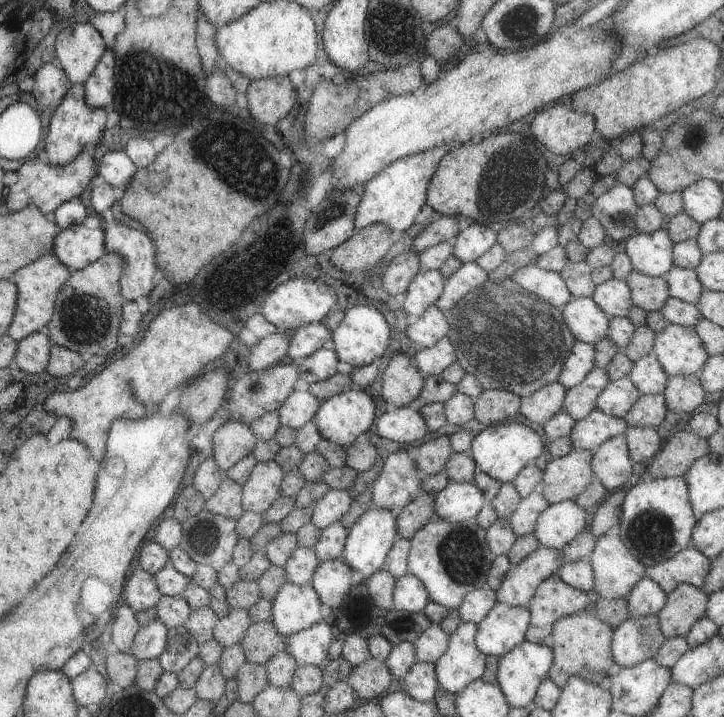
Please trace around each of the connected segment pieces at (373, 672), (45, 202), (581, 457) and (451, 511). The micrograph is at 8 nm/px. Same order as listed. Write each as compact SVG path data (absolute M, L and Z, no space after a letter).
M369 656L363 662L352 666L343 680L347 681L357 698L371 701L387 693L393 676L384 661Z
M87 148L63 166L50 165L49 163L41 164L37 158L30 159L19 167L16 175L15 182L7 187L7 194L4 194L4 200L2 200L7 212L14 213L24 206L33 205L37 210L47 215L70 198L78 198L79 194L83 192L83 188L87 186L87 182L96 176L96 171L90 148Z
M571 449L565 456L552 458L542 472L539 494L548 504L574 499L592 479L592 451Z
M450 481L434 495L434 515L454 523L468 521L484 504L484 496L475 485Z

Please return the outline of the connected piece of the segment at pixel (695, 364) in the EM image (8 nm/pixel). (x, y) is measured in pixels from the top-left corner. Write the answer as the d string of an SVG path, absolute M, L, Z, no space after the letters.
M671 323L655 333L650 352L669 377L695 374L708 357L693 327Z

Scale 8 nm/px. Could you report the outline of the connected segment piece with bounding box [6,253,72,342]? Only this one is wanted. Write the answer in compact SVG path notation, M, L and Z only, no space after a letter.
M53 253L41 255L33 262L17 269L7 280L16 286L16 301L14 313L9 321L6 334L15 342L25 338L28 334L39 330L41 326L48 322L53 312L53 303L57 291L63 286L72 270L62 265Z

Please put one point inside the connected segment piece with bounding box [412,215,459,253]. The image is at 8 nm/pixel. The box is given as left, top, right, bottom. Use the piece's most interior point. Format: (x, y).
(445, 228)

